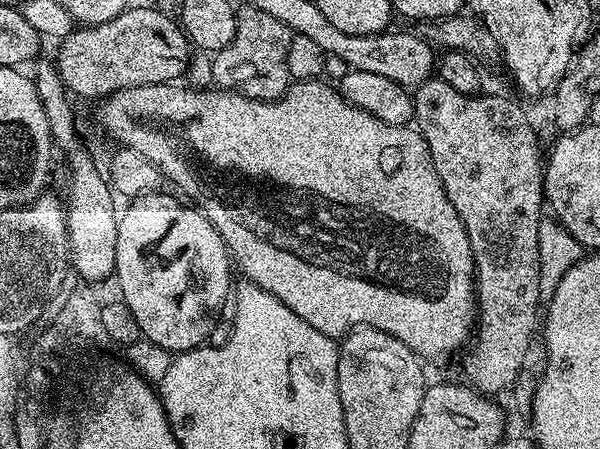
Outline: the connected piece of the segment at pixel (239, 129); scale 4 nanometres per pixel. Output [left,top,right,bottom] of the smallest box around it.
[98,79,477,361]

